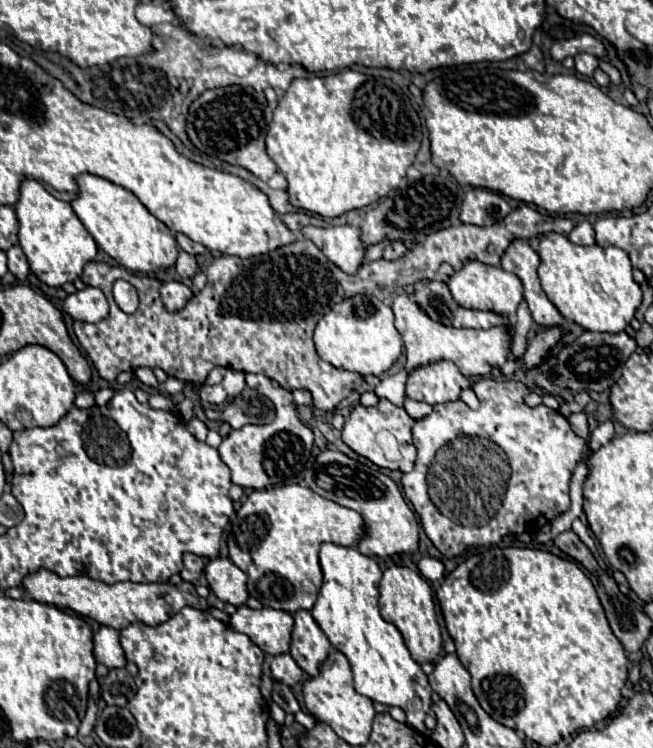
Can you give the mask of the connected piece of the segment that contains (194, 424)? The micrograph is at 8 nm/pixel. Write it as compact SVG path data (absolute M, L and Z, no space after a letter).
M192 418L188 424L189 431L197 438L197 440L205 442L208 434L208 427L198 418Z

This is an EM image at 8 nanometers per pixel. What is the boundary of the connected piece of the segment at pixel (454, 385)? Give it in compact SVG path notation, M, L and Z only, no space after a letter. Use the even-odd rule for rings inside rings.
M447 360L417 366L407 374L405 382L407 398L427 402L431 406L457 400L459 392L469 386L471 382L461 374L461 370Z

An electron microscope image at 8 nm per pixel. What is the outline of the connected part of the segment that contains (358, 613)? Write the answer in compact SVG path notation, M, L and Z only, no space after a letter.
M323 544L319 552L321 570L323 570L323 586L319 590L319 598L311 608L311 616L327 634L329 642L347 656L355 690L385 706L397 706L407 714L407 724L417 732L425 732L425 716L431 710L431 686L427 682L425 672L411 658L409 650L403 644L399 630L385 622L379 612L379 580L381 570L377 562L357 548L345 548L337 544Z

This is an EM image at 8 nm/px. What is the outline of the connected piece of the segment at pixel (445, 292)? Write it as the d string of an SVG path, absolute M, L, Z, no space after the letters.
M443 280L425 282L421 288L415 290L415 302L419 308L435 322L453 326L453 328L483 328L489 330L497 324L509 324L507 318L493 314L493 312L481 312L481 310L467 310L461 308L451 292L449 286Z

